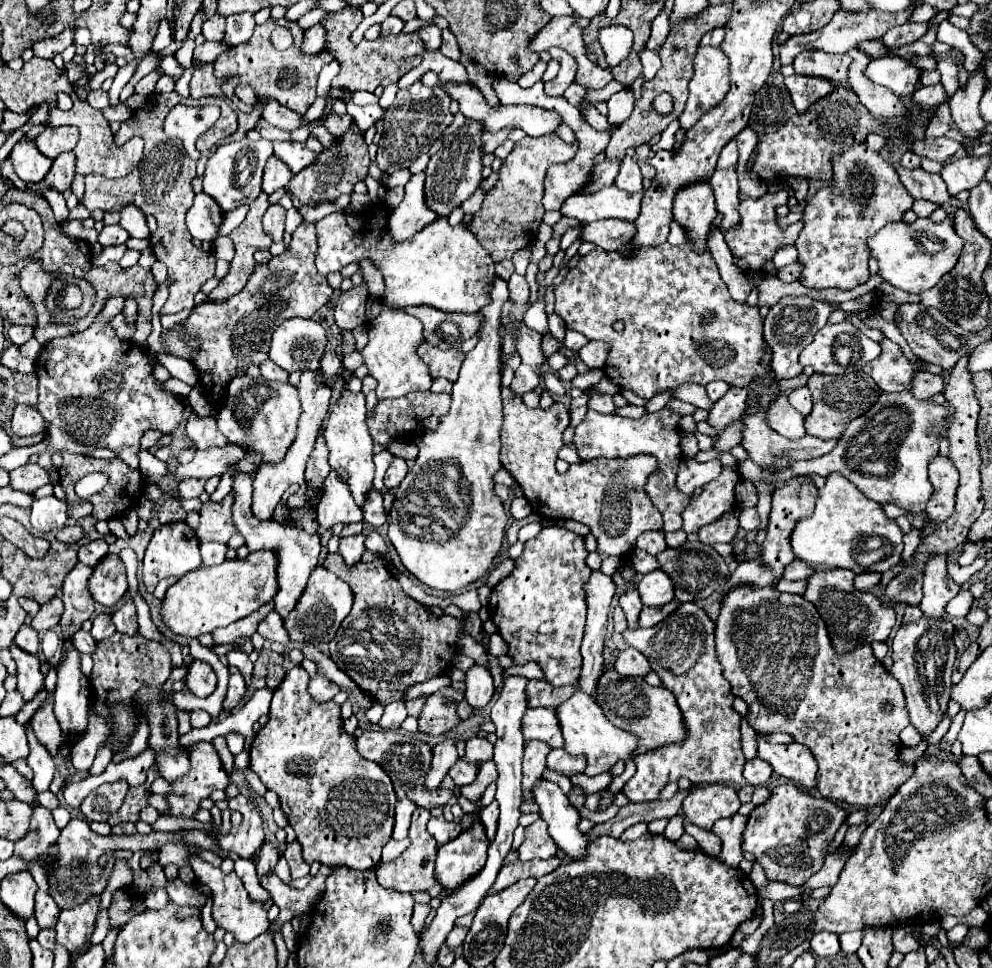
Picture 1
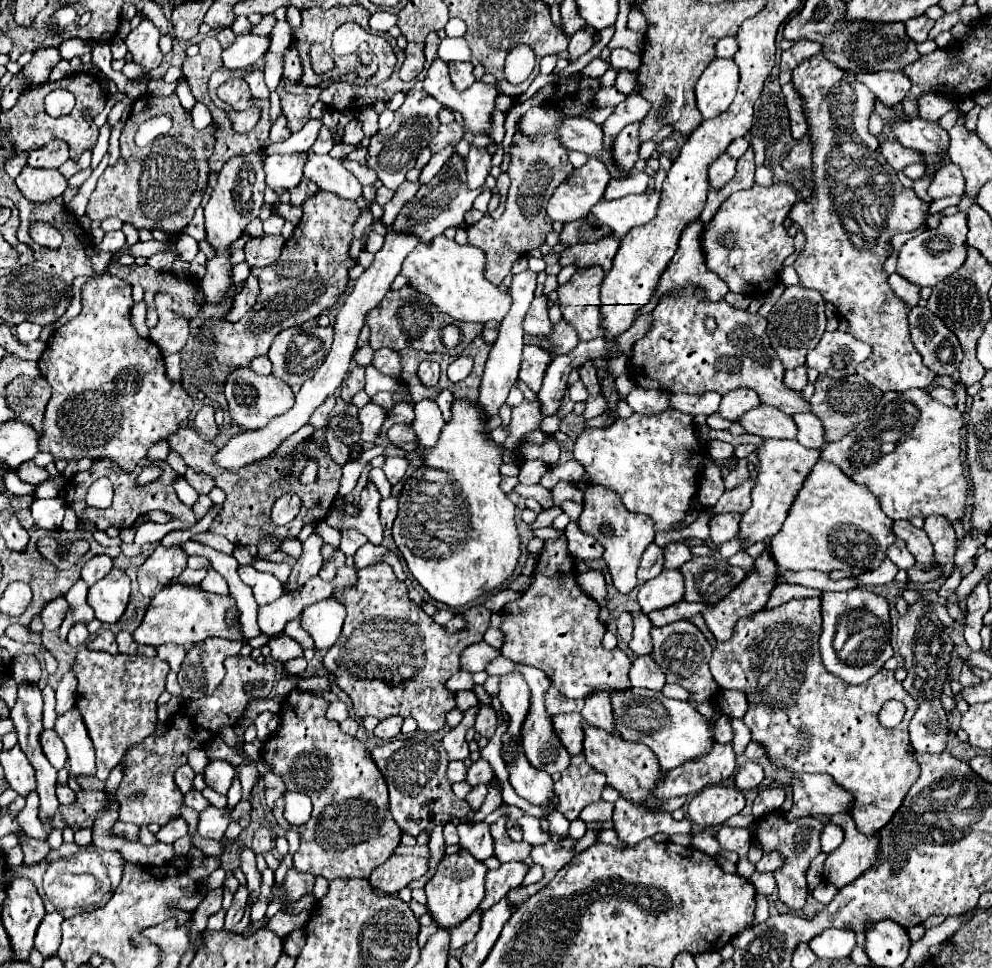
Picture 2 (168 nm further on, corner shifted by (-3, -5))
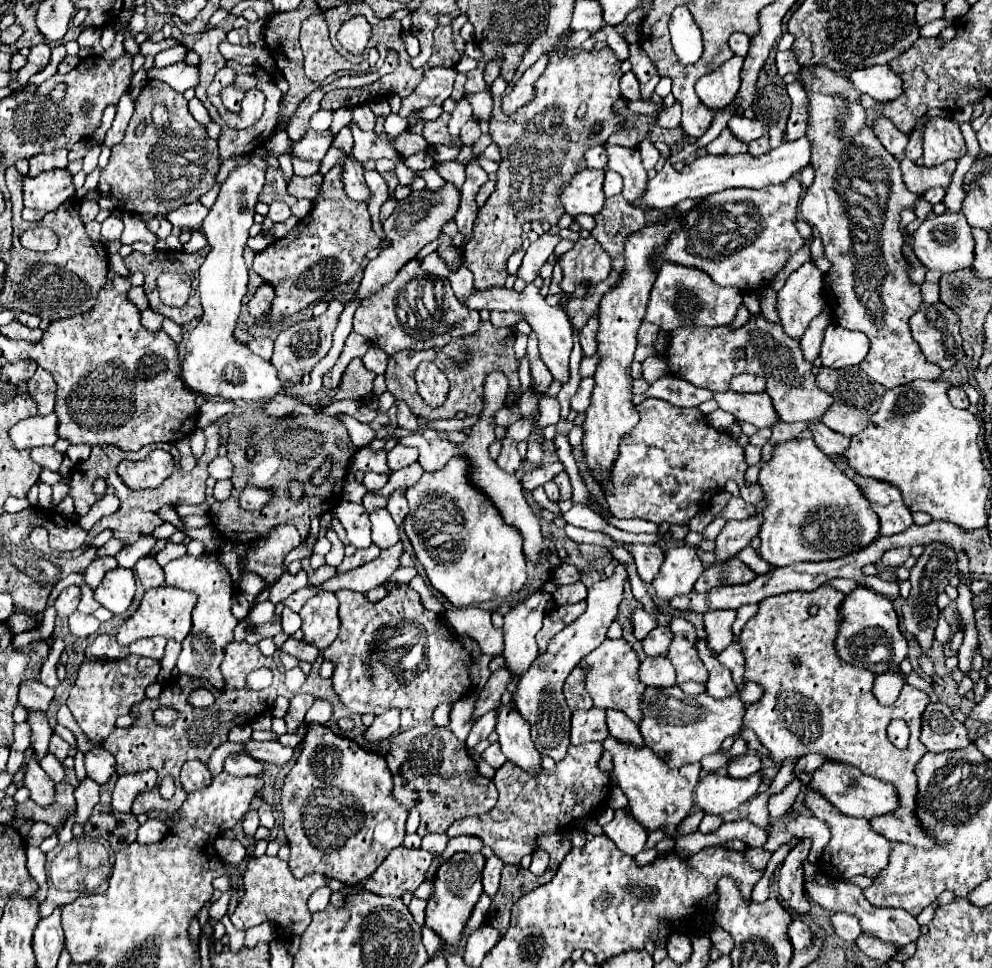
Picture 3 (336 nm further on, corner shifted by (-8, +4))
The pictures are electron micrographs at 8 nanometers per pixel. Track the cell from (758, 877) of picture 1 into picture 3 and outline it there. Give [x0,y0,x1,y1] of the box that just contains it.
[810,762,900,820]

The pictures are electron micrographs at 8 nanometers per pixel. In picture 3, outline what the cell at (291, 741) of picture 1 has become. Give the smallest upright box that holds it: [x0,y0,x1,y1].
[282,724,408,884]

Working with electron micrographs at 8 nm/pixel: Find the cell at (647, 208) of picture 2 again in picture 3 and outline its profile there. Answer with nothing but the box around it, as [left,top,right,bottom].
[638,136,812,212]

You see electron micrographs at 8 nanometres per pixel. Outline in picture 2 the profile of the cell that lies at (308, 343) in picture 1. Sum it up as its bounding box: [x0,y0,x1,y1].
[269,325,333,385]

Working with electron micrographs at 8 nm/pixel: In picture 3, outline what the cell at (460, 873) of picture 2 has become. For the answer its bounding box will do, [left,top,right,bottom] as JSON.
[424,852,484,946]

